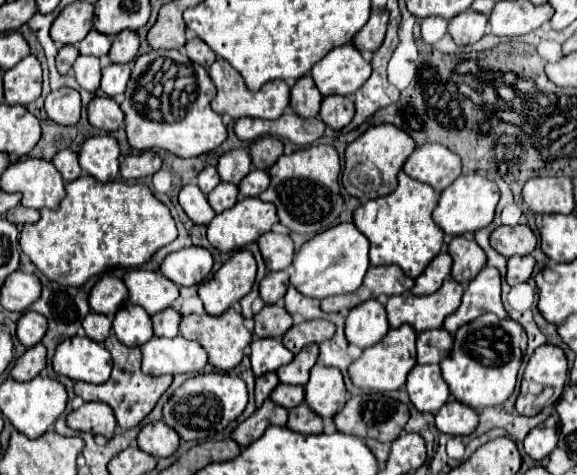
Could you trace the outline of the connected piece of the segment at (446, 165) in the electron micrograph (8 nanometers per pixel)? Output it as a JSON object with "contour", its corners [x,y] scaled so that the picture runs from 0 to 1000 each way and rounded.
{"contour":[[[742,303],[711,324],[700,362],[728,383],[745,387],[756,404],[776,396],[797,371],[797,333],[773,307]]]}

